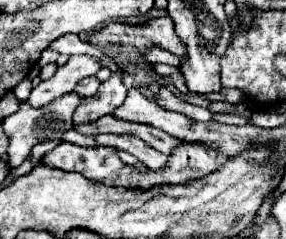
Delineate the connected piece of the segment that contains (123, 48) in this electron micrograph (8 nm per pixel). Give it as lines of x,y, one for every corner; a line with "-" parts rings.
169,16
155,18
145,24
135,24
135,26
123,24
123,22
109,24
101,32
97,32
91,38
91,42
105,46
113,52
119,52
121,54
119,60
131,62
135,66
147,64
141,54
147,46
155,46
155,44
177,54
181,60
185,56
185,44
181,44
181,38
175,34
173,20
169,20

